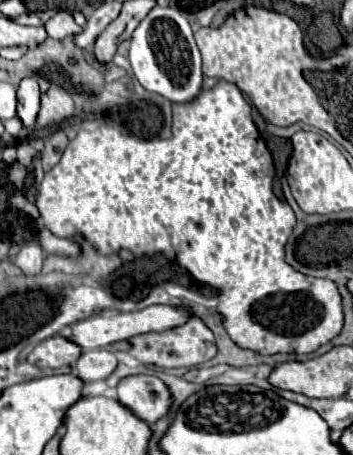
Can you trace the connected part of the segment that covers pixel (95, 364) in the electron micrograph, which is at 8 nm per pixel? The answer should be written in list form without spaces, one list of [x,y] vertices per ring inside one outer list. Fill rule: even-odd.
[[[92,349],[92,351],[82,351],[80,359],[74,365],[74,371],[76,377],[82,381],[102,381],[116,369],[116,365],[118,361],[112,351]]]

